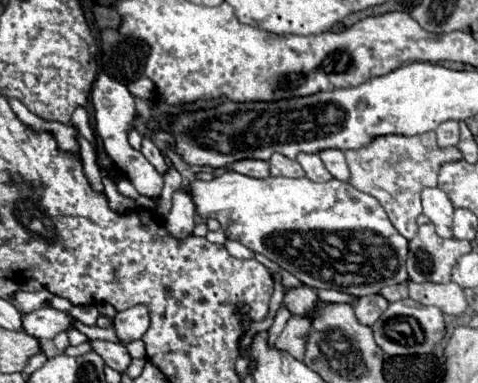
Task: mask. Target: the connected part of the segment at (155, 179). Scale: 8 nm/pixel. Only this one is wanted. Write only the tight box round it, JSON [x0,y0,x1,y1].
[91,73,163,197]

